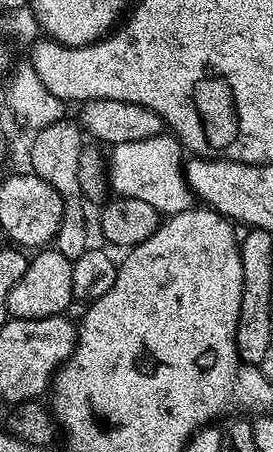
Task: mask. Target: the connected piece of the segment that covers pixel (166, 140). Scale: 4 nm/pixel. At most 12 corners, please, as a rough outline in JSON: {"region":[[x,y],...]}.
{"region":[[172,134],[127,141],[107,155],[107,183],[161,216],[195,196]]}

